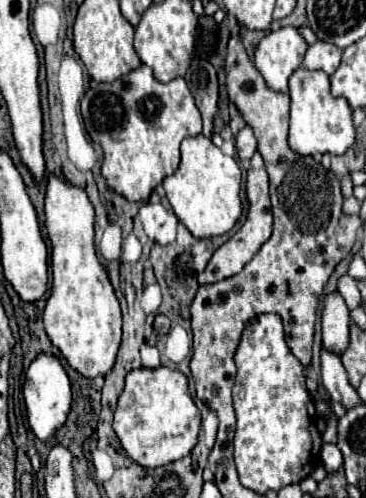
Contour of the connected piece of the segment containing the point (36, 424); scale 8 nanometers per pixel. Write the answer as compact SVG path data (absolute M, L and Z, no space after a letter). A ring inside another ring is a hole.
M40 353L28 367L26 371L26 381L24 381L24 399L26 399L26 409L28 409L28 423L36 437L40 441L48 441L66 421L68 411L70 411L70 379L66 375L66 369L62 367L60 359L54 355Z

